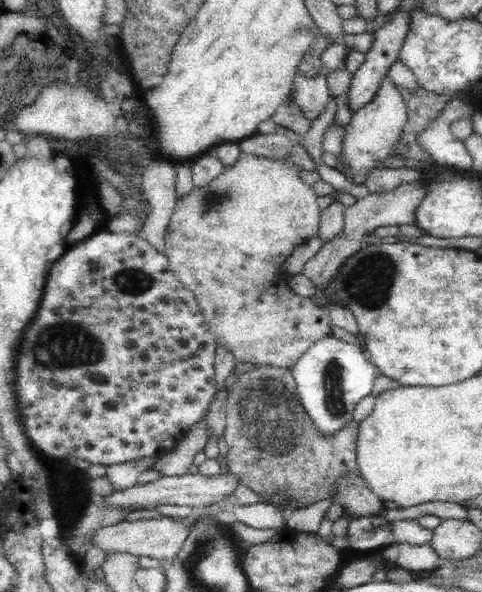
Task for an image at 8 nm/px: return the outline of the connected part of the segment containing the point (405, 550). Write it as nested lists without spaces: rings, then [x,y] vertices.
[[[396,542],[396,545],[398,555],[394,564],[411,573],[432,570],[441,561],[430,542],[422,546],[414,546],[407,542]]]

